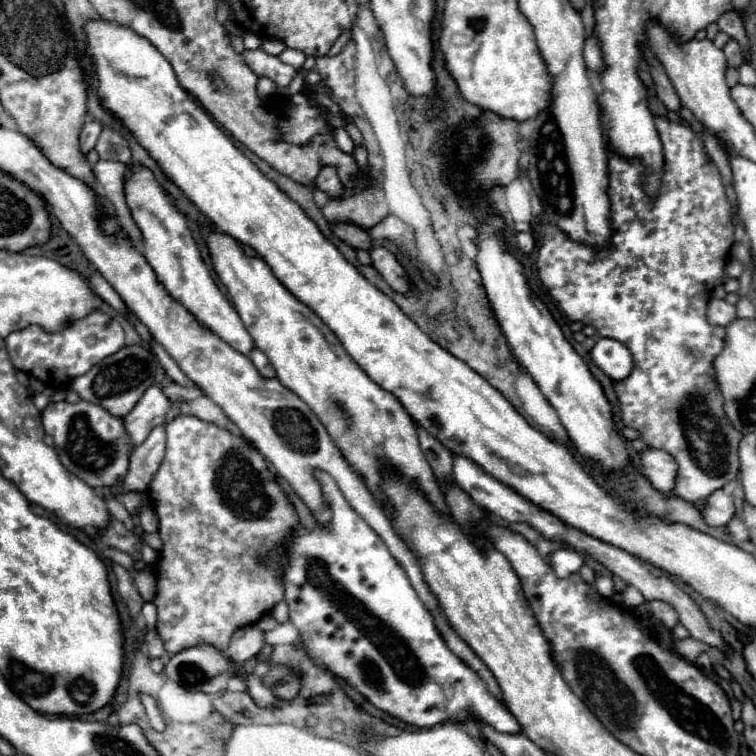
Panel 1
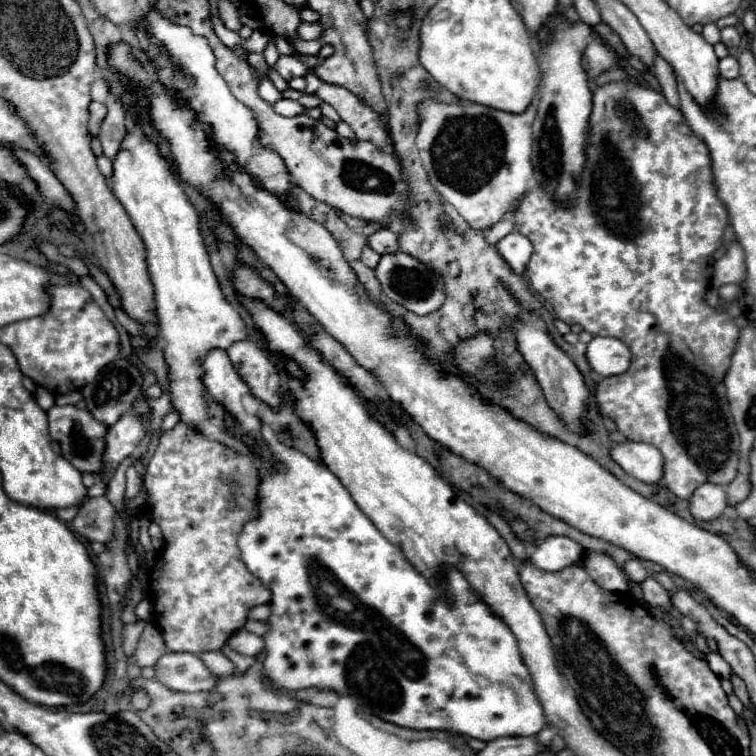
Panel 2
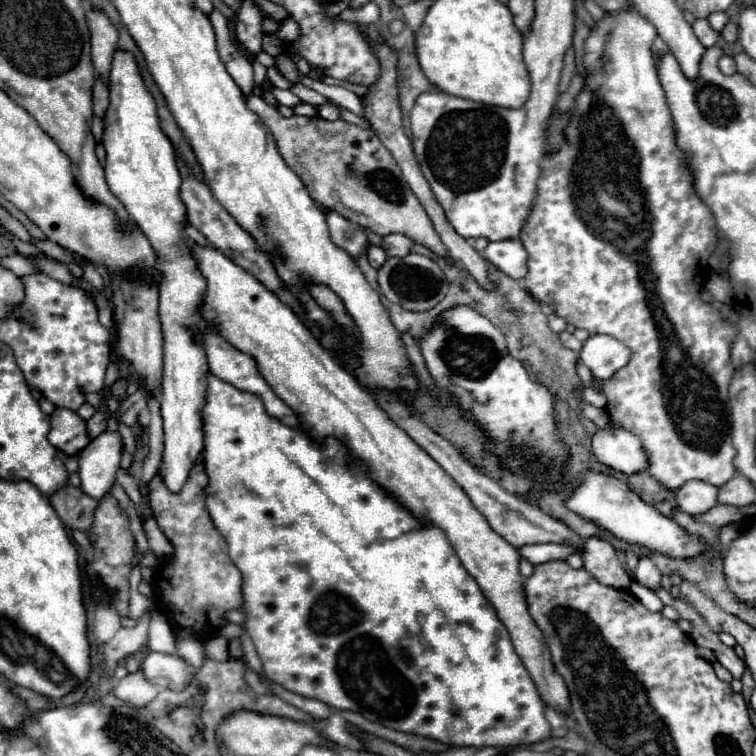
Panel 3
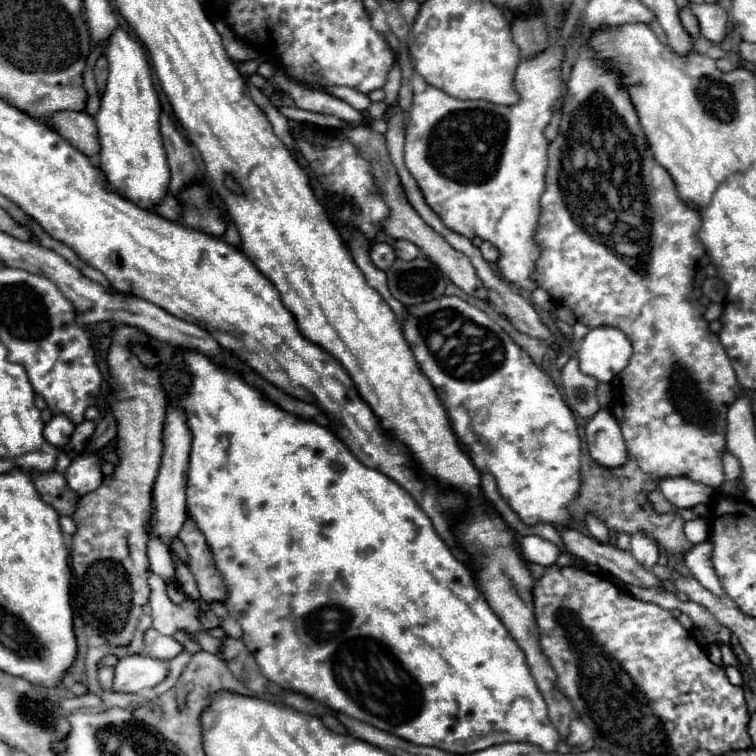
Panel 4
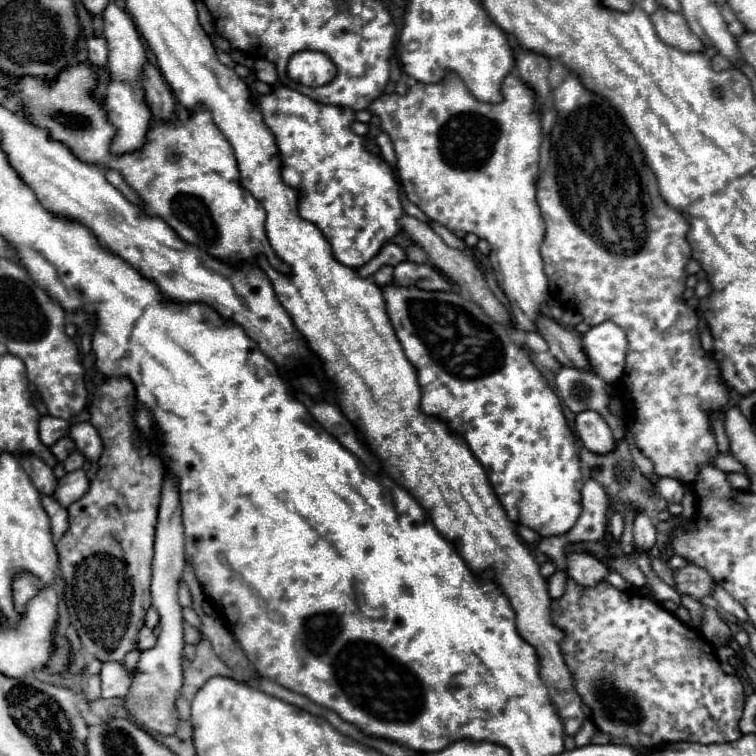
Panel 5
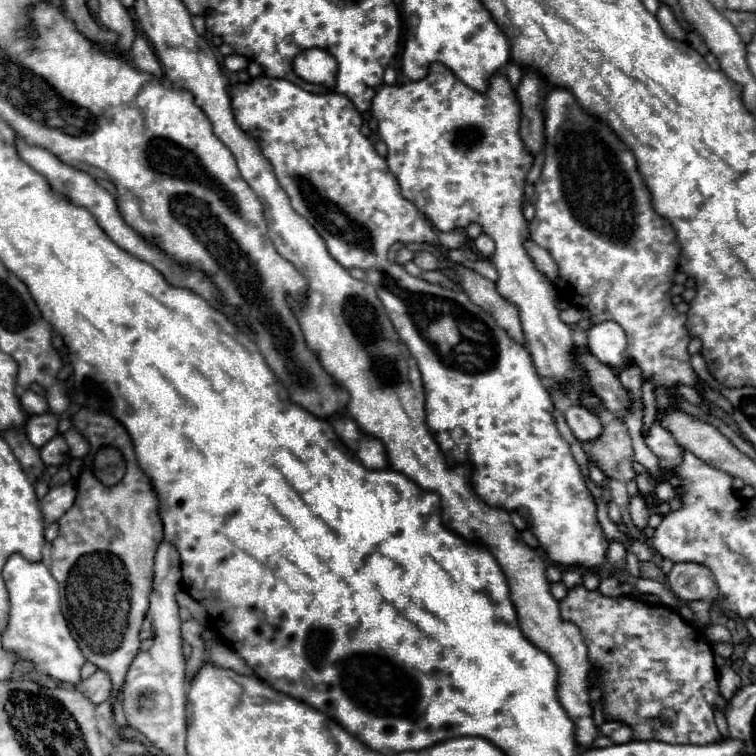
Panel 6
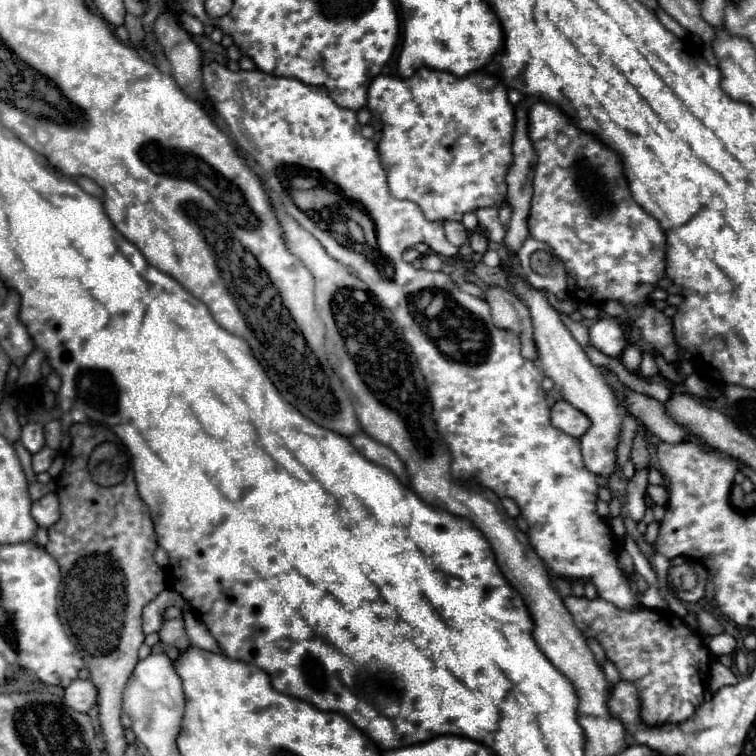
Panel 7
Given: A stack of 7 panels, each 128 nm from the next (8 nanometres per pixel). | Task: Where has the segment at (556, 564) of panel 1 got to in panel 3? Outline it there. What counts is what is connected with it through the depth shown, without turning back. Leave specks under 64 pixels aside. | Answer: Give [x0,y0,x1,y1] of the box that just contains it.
[520,544,576,566]

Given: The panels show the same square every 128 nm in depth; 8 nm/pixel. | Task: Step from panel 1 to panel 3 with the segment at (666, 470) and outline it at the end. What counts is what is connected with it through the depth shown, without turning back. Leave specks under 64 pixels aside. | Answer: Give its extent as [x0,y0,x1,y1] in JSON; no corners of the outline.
[592,428,648,476]

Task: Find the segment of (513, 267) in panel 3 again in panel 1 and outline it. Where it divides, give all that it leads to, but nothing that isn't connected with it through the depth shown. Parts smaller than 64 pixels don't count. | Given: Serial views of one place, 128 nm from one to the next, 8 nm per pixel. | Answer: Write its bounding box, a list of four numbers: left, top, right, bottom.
[516,232,534,254]

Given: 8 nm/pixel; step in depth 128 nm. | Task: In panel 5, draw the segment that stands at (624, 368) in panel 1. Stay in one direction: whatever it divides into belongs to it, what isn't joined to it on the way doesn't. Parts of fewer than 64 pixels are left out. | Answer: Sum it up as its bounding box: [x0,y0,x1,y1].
[582,322,626,384]

